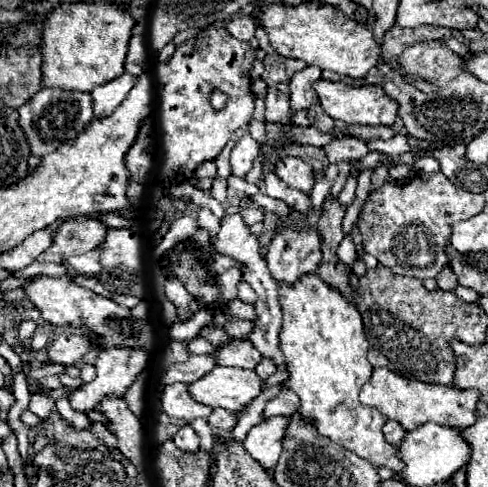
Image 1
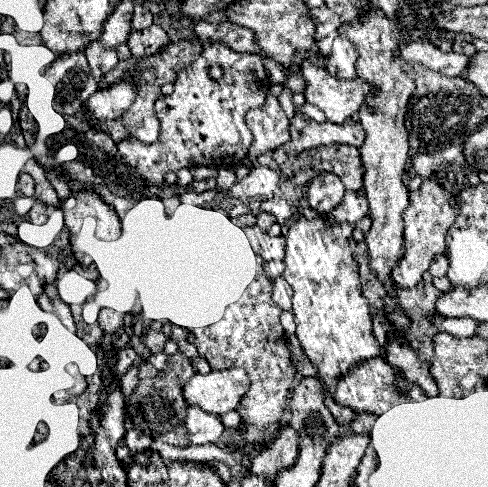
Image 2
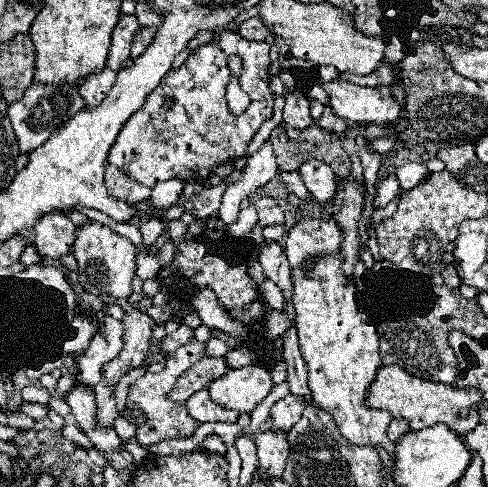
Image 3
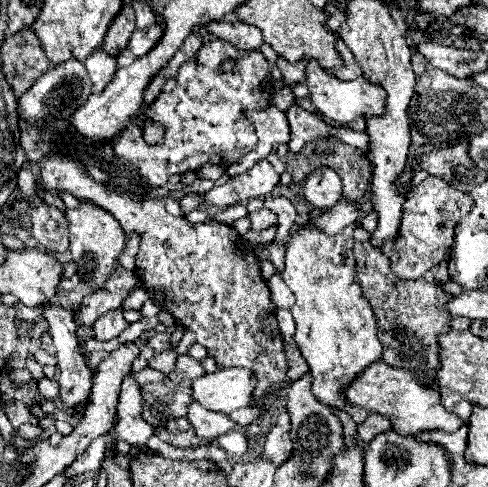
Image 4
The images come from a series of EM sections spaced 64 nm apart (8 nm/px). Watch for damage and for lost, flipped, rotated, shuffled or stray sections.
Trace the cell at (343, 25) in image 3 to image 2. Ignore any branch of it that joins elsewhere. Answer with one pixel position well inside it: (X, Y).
(281, 24)

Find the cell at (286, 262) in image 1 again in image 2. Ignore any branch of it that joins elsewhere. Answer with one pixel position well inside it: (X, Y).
(355, 207)

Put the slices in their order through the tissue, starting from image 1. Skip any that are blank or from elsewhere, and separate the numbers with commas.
1, 3, 4, 2

